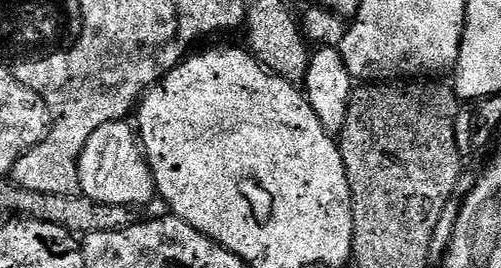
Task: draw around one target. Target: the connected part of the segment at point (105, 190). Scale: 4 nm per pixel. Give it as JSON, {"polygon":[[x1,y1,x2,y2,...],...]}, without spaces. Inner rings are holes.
{"polygon":[[124,121,107,123,92,134,90,141,86,141,86,149,80,155,80,191,86,197,106,205,140,209,153,202,158,192,156,178,152,175,137,132,128,125]]}

